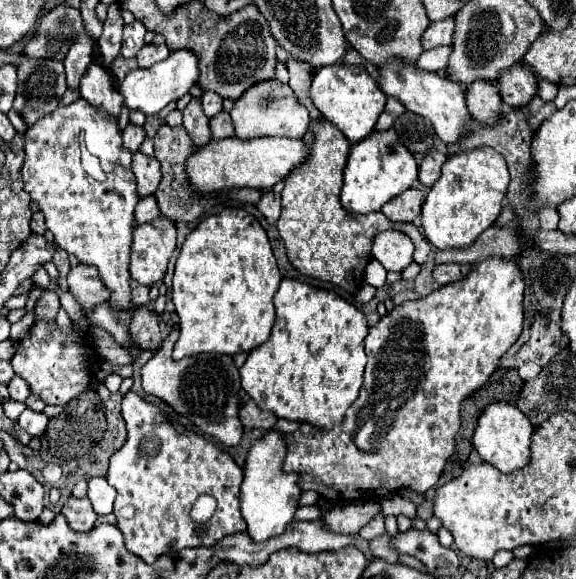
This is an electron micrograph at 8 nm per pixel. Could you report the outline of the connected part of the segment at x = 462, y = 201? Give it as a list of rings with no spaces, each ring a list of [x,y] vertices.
[[[489,146],[469,152],[457,152],[447,158],[441,176],[429,190],[423,210],[421,226],[427,240],[435,248],[465,248],[483,230],[487,230],[503,210],[503,198],[509,186],[509,172],[501,154]]]

